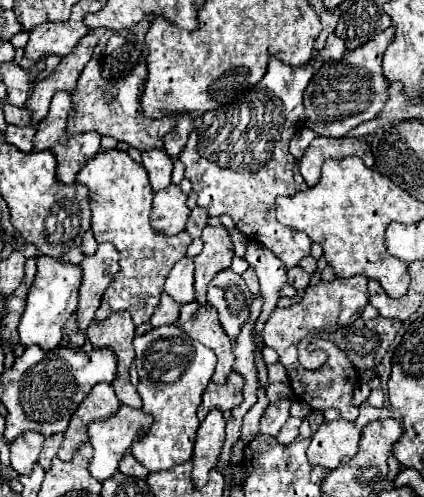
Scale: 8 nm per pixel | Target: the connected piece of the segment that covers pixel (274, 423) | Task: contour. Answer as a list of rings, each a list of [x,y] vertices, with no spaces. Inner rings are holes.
[[[280,400],[270,404],[260,418],[260,434],[276,436],[284,426],[284,422],[290,418],[290,406],[292,406],[292,400]]]

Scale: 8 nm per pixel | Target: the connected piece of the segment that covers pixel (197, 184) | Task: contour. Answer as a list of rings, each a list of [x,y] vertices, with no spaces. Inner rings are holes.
[[[270,58],[266,74],[256,86],[224,108],[210,110],[202,116],[180,160],[186,166],[184,176],[198,194],[198,206],[206,208],[208,216],[228,214],[248,240],[260,242],[264,248],[272,250],[286,268],[294,268],[302,258],[310,256],[312,240],[302,232],[284,228],[276,220],[274,200],[282,194],[296,194],[292,178],[296,160],[288,152],[288,142],[306,122],[303,92],[314,70],[310,74],[298,72],[292,76],[286,68],[274,70],[274,62],[278,60]]]

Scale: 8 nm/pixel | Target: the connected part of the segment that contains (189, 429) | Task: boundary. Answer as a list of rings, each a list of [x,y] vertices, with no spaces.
[[[174,324],[154,328],[144,336],[136,336],[134,348],[134,366],[140,378],[138,394],[144,404],[142,410],[152,414],[154,422],[142,440],[132,446],[132,456],[150,472],[170,470],[188,462],[192,456],[196,430],[200,426],[196,410],[216,368],[216,354],[210,348],[196,344],[196,340],[188,340],[188,336],[184,336],[184,332],[180,332],[180,328]]]

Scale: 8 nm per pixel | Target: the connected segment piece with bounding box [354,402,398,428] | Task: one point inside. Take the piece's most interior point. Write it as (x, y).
(367, 414)

